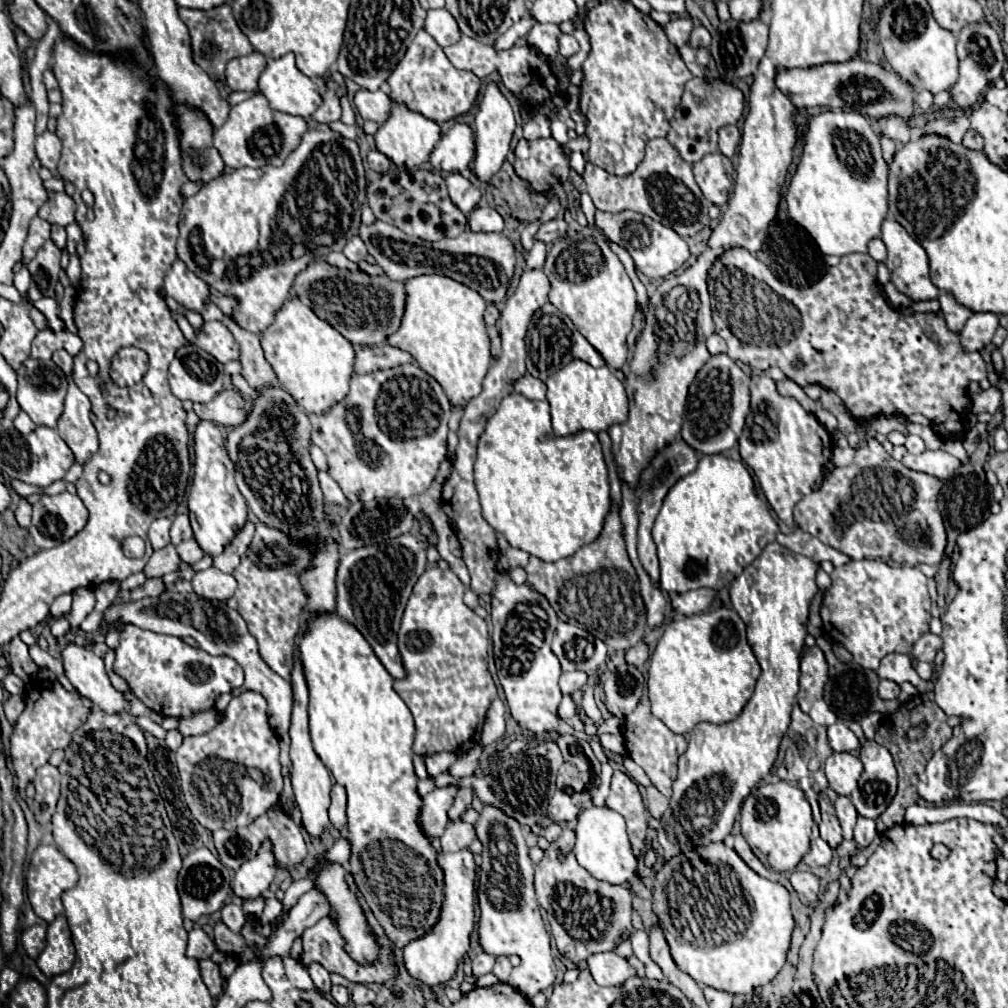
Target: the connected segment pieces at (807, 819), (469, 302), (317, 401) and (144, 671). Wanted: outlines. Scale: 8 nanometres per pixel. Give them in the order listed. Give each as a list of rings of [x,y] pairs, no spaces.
[[[787,781],[761,785],[751,791],[741,807],[741,835],[765,867],[775,871],[793,871],[809,851],[811,827],[815,824],[811,805],[803,791]]]
[[[421,275],[421,277],[407,279],[405,289],[407,289],[405,315],[399,331],[387,339],[387,345],[407,351],[417,361],[417,365],[443,387],[447,399],[455,407],[465,407],[471,399],[475,399],[475,395],[479,395],[487,369],[491,367],[491,341],[483,319],[487,307],[485,299],[477,291],[469,289],[467,285],[457,283],[443,275]]]
[[[299,297],[287,299],[275,313],[275,321],[261,335],[261,347],[281,385],[307,413],[325,413],[347,395],[355,351],[339,331],[323,323]]]
[[[135,625],[121,627],[121,643],[115,649],[115,673],[127,681],[139,701],[163,717],[189,719],[213,709],[221,693],[243,683],[243,669],[231,657],[213,657],[173,635],[159,635]]]

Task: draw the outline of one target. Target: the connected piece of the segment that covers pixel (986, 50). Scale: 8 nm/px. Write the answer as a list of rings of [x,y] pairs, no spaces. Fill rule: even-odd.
[[[975,23],[961,29],[957,35],[957,55],[959,55],[959,79],[951,87],[951,97],[957,107],[973,107],[981,91],[989,85],[987,75],[1001,75],[1005,65],[1005,55],[1001,49],[1001,39],[995,29],[991,29],[989,23]]]

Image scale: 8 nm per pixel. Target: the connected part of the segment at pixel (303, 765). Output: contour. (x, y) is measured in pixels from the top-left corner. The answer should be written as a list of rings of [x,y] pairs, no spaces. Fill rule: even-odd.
[[[295,663],[291,673],[291,685],[293,685],[293,717],[291,717],[291,761],[293,761],[293,773],[291,783],[295,791],[297,805],[303,815],[303,827],[311,837],[321,837],[325,829],[331,825],[327,817],[329,809],[329,791],[331,791],[331,775],[329,769],[323,765],[323,761],[317,757],[311,735],[309,735],[309,717],[307,717],[307,685],[301,671],[301,665]]]

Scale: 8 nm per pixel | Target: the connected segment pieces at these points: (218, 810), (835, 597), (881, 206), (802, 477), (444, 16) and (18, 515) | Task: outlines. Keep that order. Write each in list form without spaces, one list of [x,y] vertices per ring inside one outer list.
[[[247,691],[233,697],[217,727],[199,737],[185,737],[183,745],[175,755],[177,755],[177,767],[181,775],[181,789],[185,795],[185,803],[189,805],[193,817],[211,831],[221,827],[223,829],[245,827],[279,801],[279,793],[283,789],[279,741],[269,725],[267,701],[259,693]]]
[[[863,559],[863,561],[849,561],[843,567],[837,567],[831,573],[831,589],[825,593],[821,605],[821,619],[823,631],[827,639],[845,645],[845,649],[853,655],[853,659],[865,669],[877,669],[879,661],[887,653],[909,653],[913,643],[929,631],[931,621],[931,597],[927,591],[927,577],[917,567],[891,567],[883,561]]]
[[[823,111],[813,115],[805,129],[801,161],[785,193],[787,213],[809,231],[823,255],[867,253],[867,243],[881,235],[881,223],[887,215],[887,173],[889,167],[881,157],[879,135],[873,133],[869,119],[857,111]]]
[[[757,373],[751,377],[751,411],[747,425],[739,437],[739,453],[743,461],[755,471],[759,485],[775,509],[777,517],[793,527],[793,505],[807,493],[821,475],[821,469],[831,459],[831,435],[807,413],[795,397],[785,397],[777,391],[775,381]]]
[[[429,9],[425,19],[425,31],[441,47],[451,47],[451,43],[457,43],[461,39],[461,31],[447,9]]]
[[[27,497],[19,499],[19,505],[15,509],[15,519],[19,525],[29,525],[31,523],[31,505],[27,501]]]

